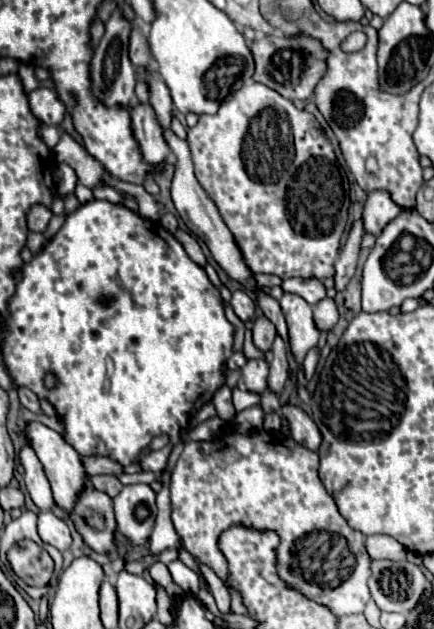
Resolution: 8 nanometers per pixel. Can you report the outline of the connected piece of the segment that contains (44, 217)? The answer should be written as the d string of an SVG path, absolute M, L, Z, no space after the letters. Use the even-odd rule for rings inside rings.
M35 206L35 208L31 208L31 212L29 212L29 216L27 216L29 230L31 230L31 232L45 232L51 218L53 218L53 214L51 214L49 208L45 208L45 206Z

